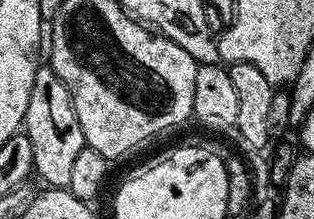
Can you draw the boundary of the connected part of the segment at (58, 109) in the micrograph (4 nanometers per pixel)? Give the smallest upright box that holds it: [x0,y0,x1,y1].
[23,67,87,189]

